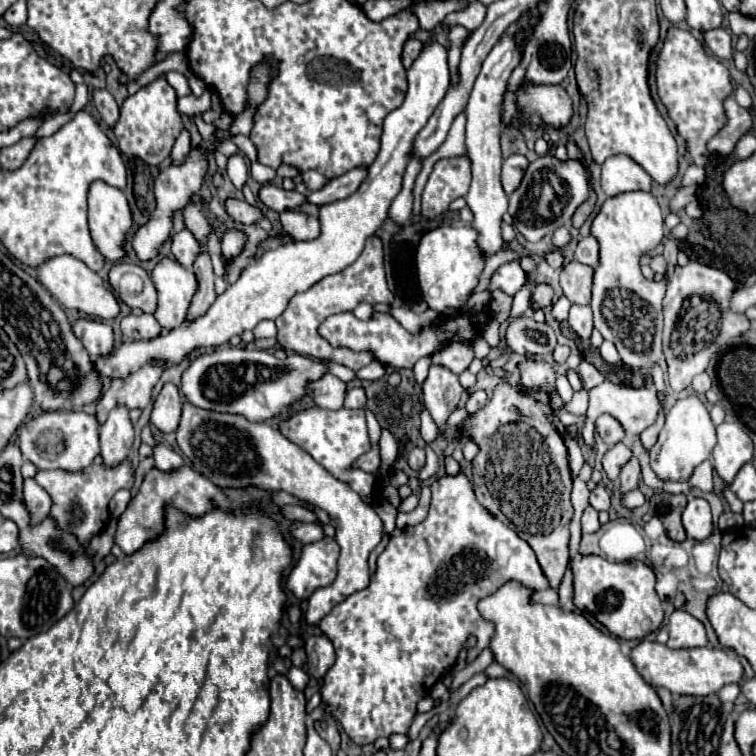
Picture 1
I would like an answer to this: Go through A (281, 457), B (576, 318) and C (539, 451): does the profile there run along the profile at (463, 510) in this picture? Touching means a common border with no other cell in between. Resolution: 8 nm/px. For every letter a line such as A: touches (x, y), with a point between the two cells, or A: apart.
A: touches (344, 599)
B: apart
C: touches (512, 529)

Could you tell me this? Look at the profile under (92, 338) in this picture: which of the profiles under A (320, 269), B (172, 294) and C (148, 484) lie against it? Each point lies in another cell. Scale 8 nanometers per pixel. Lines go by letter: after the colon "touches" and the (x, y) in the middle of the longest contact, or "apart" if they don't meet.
A: touches (104, 356)
B: apart
C: apart

